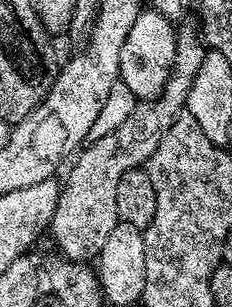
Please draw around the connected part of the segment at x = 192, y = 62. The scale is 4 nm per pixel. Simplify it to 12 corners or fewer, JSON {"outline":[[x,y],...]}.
{"outline":[[177,29],[164,90],[73,157],[49,231],[90,262],[120,223],[116,186],[186,112],[207,54]]}

